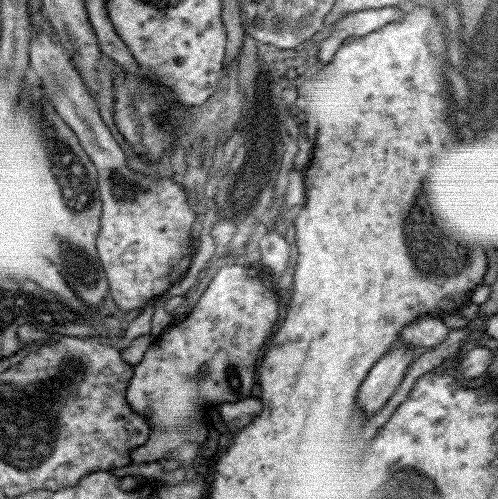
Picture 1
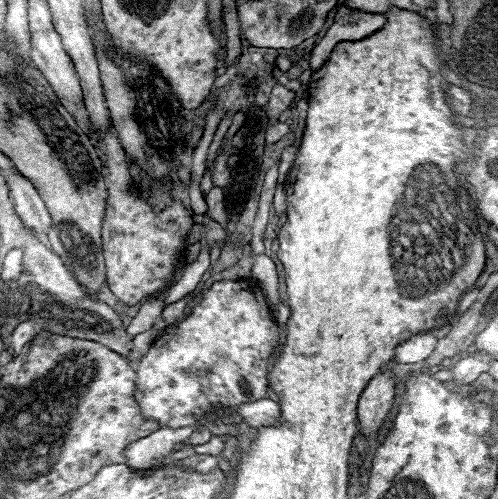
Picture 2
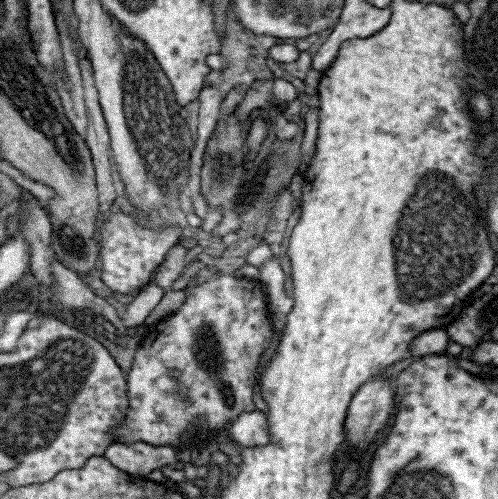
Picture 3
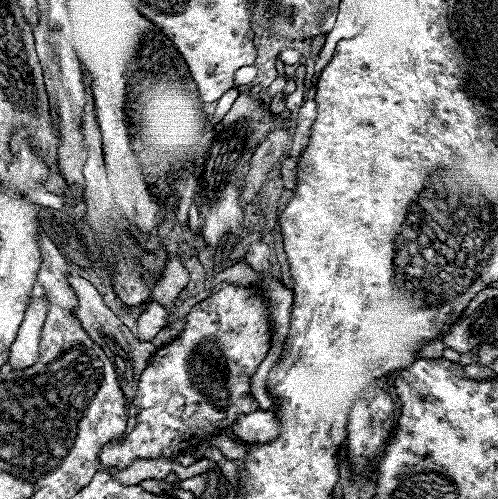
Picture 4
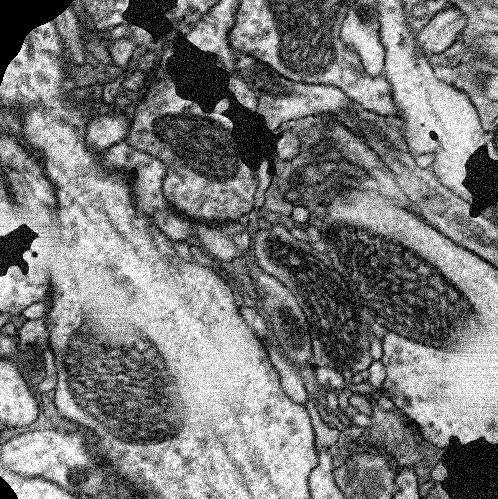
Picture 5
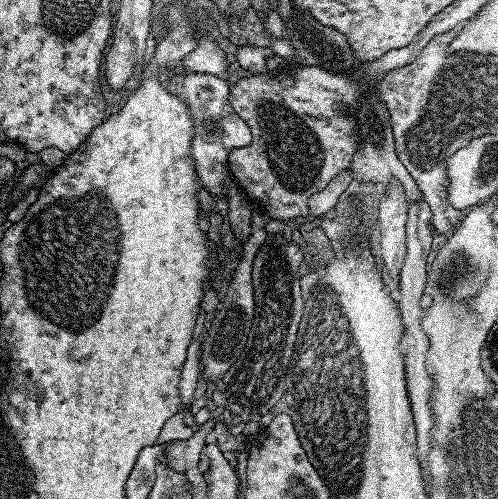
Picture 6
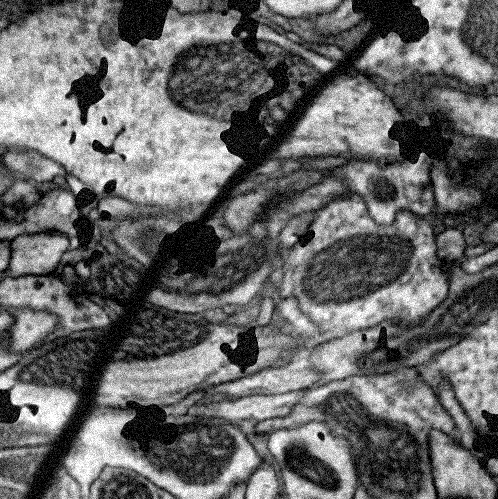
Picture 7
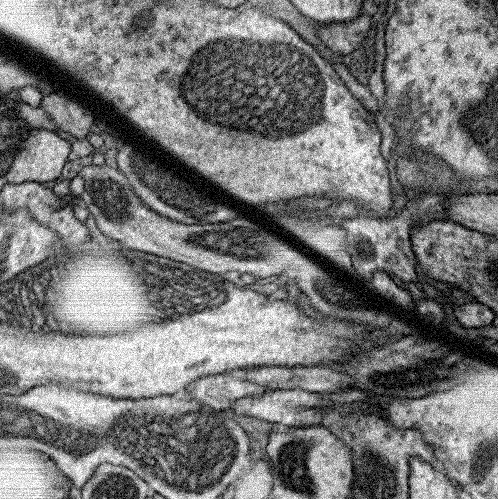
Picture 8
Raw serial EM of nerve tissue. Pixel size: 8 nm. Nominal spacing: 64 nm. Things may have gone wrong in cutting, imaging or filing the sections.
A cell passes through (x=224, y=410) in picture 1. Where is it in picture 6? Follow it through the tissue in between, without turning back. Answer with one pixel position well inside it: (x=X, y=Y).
(x=209, y=59)

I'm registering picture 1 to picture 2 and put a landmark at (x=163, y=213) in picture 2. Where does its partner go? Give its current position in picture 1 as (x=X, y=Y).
(x=158, y=215)

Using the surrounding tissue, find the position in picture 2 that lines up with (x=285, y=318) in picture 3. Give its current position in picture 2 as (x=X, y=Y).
(x=289, y=327)

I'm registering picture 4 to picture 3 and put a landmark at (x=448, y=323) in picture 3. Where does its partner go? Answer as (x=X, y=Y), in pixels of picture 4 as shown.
(x=444, y=332)

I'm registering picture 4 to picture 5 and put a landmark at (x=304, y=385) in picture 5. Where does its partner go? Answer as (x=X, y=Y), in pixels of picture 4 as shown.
(x=302, y=106)

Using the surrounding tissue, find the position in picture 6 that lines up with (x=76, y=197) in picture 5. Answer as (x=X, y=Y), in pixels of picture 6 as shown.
(x=154, y=93)

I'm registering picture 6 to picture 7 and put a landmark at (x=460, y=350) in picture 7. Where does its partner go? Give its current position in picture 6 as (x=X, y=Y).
(x=365, y=47)

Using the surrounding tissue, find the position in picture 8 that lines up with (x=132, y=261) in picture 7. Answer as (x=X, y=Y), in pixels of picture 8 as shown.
(x=137, y=187)

